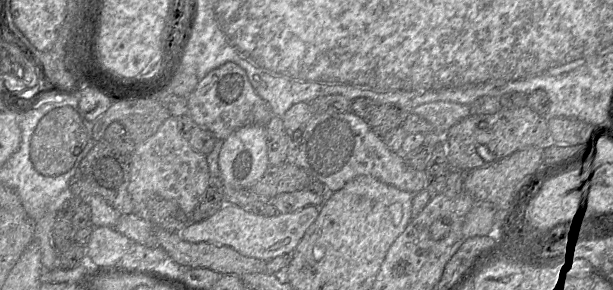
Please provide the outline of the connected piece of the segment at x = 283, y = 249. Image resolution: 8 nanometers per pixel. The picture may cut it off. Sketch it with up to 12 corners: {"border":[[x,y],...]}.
{"border":[[225,203],[180,237],[266,262],[291,255],[318,206],[264,216]]}

